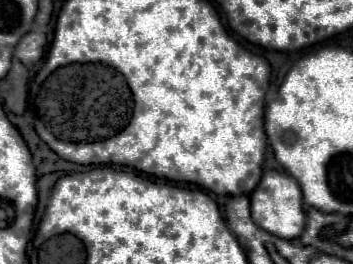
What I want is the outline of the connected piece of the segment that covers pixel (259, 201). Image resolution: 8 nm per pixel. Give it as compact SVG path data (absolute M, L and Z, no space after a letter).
M265 171L259 185L251 193L251 217L257 227L281 239L297 239L305 227L303 195L299 191L299 183L295 183L295 179L291 179L291 175L287 173Z

